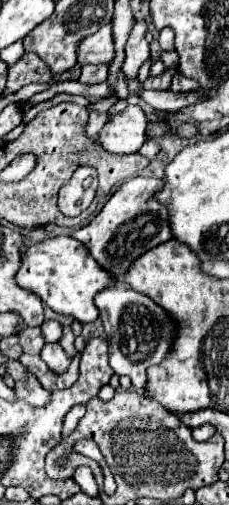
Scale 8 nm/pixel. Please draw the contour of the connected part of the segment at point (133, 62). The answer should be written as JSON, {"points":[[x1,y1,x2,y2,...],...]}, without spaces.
{"points":[[136,20,130,30,130,38,126,42,126,60,122,66,126,82,134,80,138,76,138,68,142,66,142,62,150,58,150,46,146,42,146,32,148,32,148,24,144,20]]}

